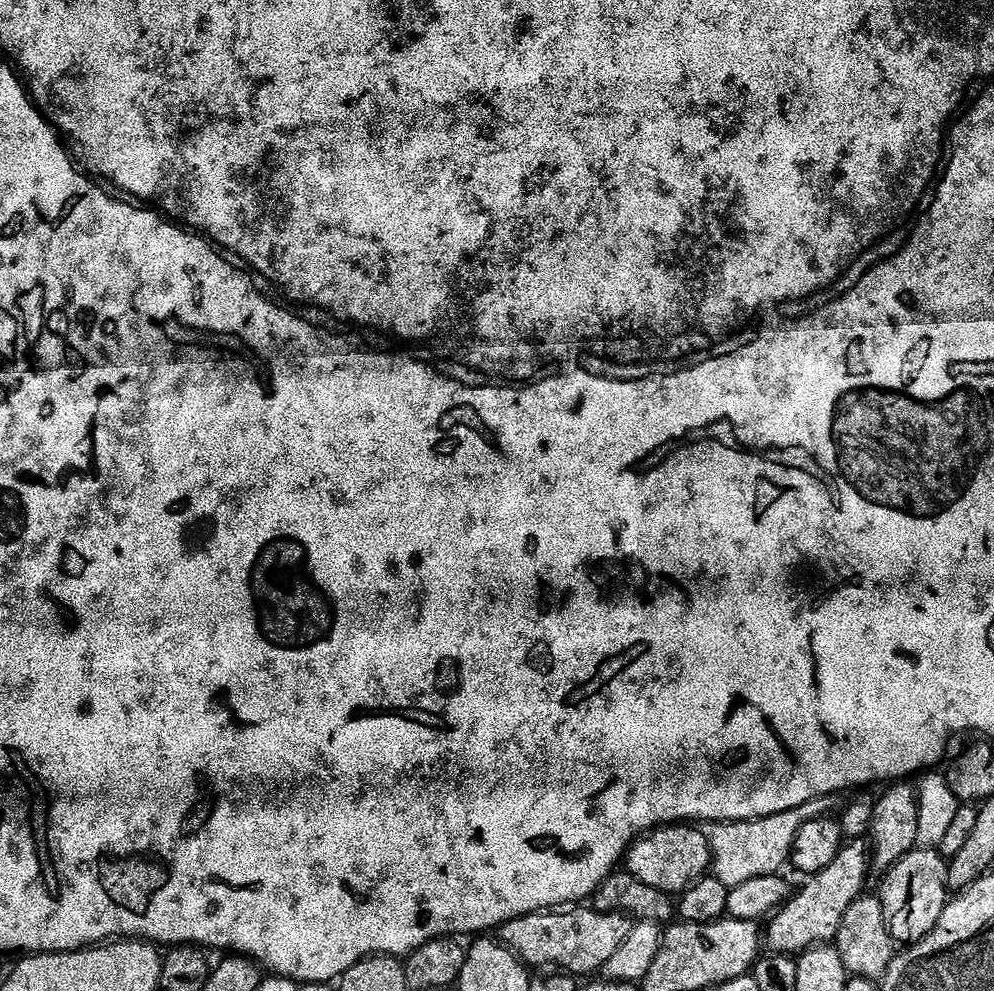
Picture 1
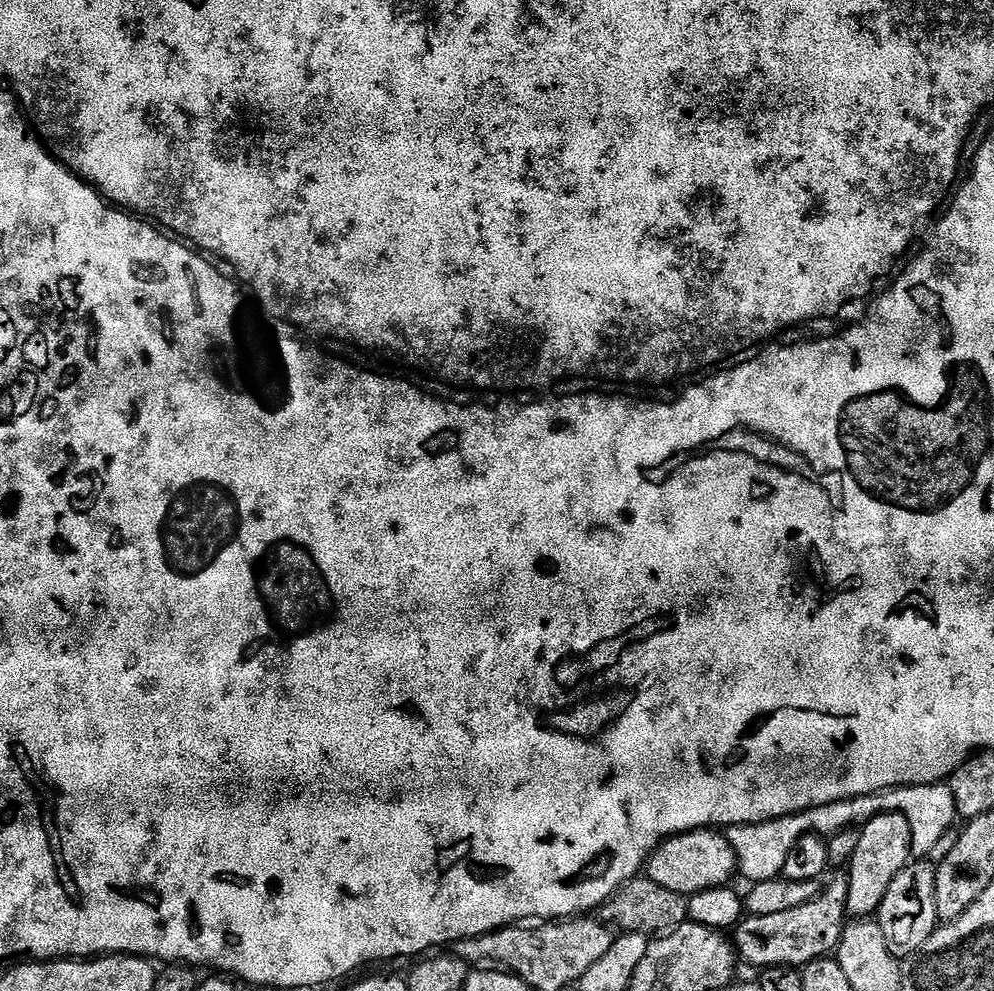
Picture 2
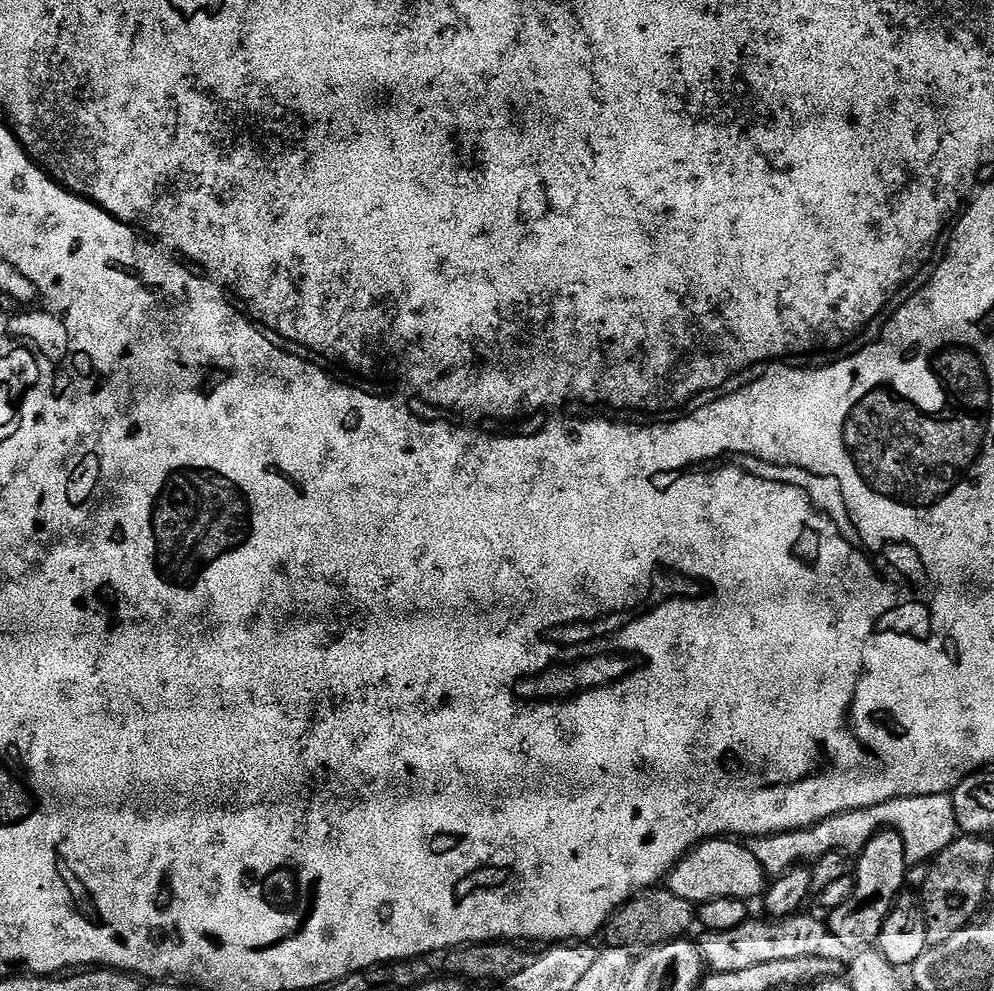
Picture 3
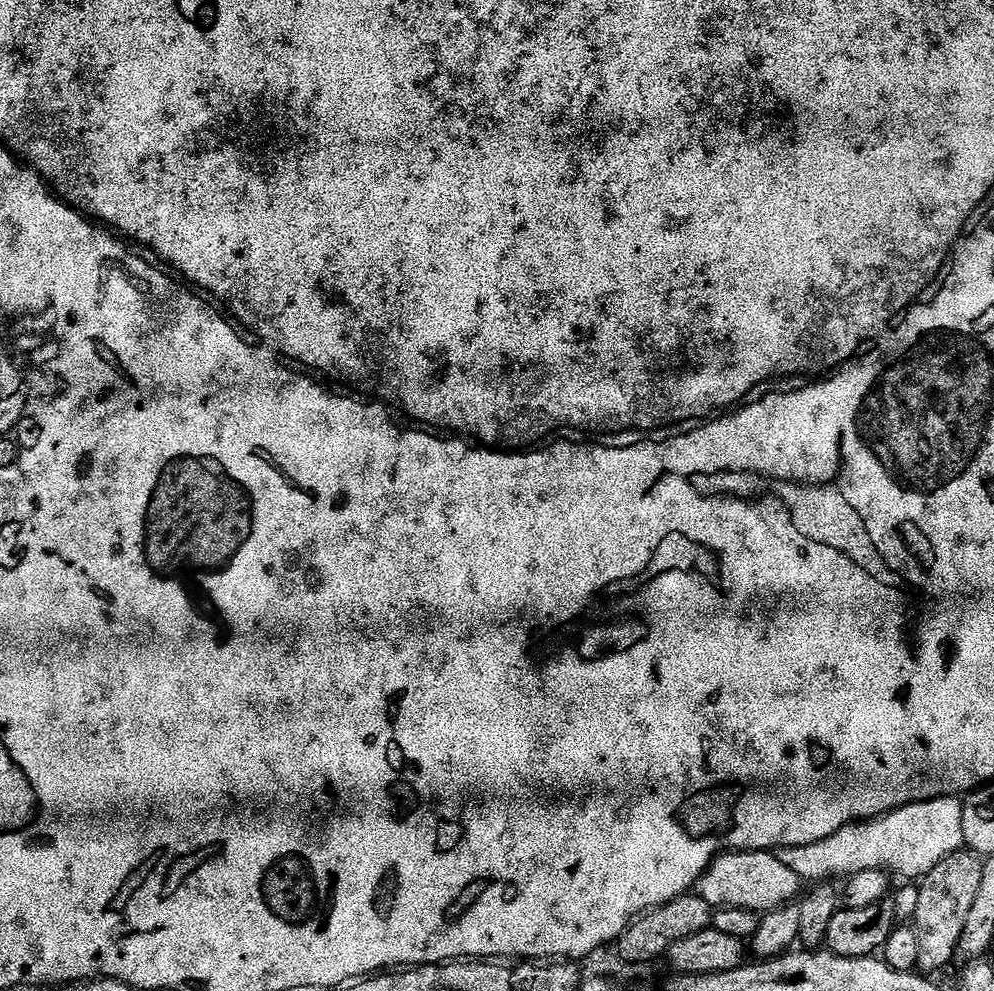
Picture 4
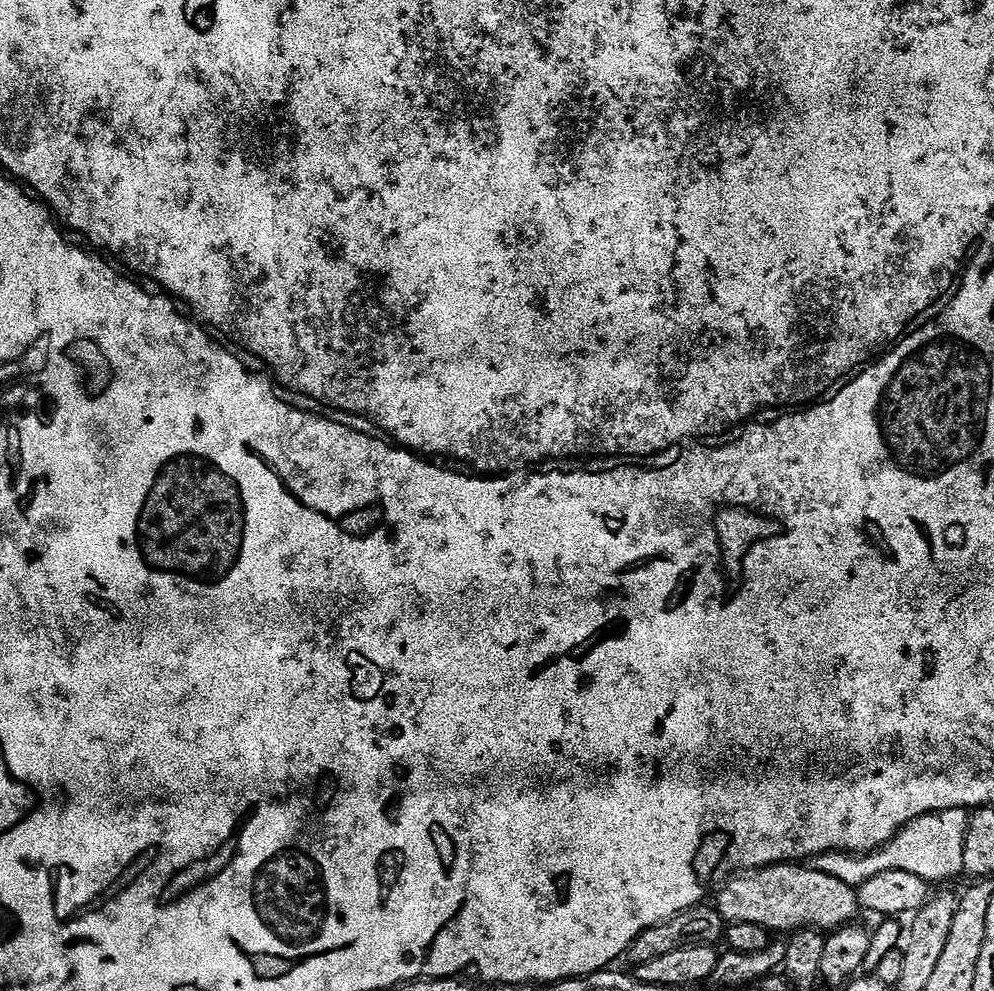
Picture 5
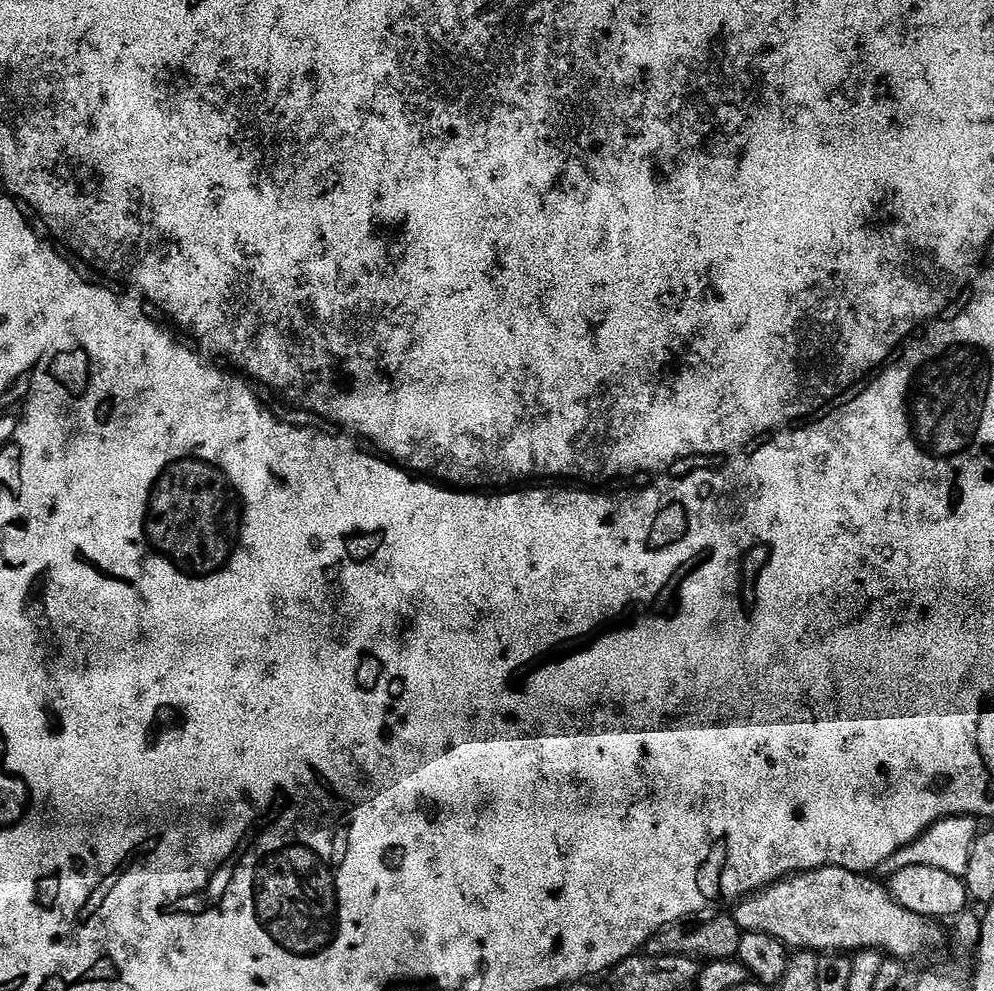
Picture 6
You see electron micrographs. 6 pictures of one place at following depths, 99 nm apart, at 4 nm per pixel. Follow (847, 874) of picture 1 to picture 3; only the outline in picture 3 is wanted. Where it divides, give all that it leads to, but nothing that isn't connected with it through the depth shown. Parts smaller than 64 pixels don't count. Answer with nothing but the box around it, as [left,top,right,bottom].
[698,914,830,974]

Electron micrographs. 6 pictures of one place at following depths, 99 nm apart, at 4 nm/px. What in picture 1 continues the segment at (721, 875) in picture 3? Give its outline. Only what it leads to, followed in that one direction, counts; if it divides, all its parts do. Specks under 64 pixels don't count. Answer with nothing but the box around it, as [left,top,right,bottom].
[626,822,712,894]

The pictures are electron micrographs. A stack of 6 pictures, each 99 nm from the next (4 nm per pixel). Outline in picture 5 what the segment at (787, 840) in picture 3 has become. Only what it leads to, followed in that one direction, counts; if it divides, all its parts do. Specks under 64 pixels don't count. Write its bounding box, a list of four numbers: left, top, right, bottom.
[815,808,970,889]

